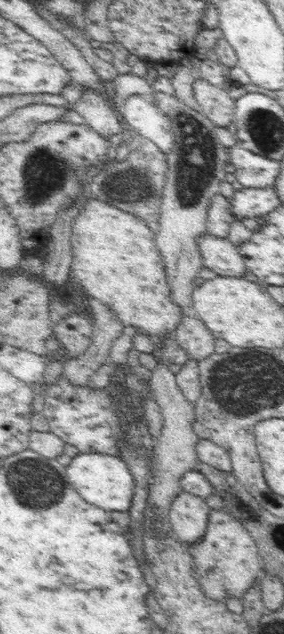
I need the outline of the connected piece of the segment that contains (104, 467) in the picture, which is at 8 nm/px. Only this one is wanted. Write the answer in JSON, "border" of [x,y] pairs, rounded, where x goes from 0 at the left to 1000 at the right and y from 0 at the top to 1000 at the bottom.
{"border":[[[349,715],[271,716],[229,740],[229,756],[292,789],[384,809],[394,804],[447,806],[461,798],[475,760],[451,732],[423,719]]]}

